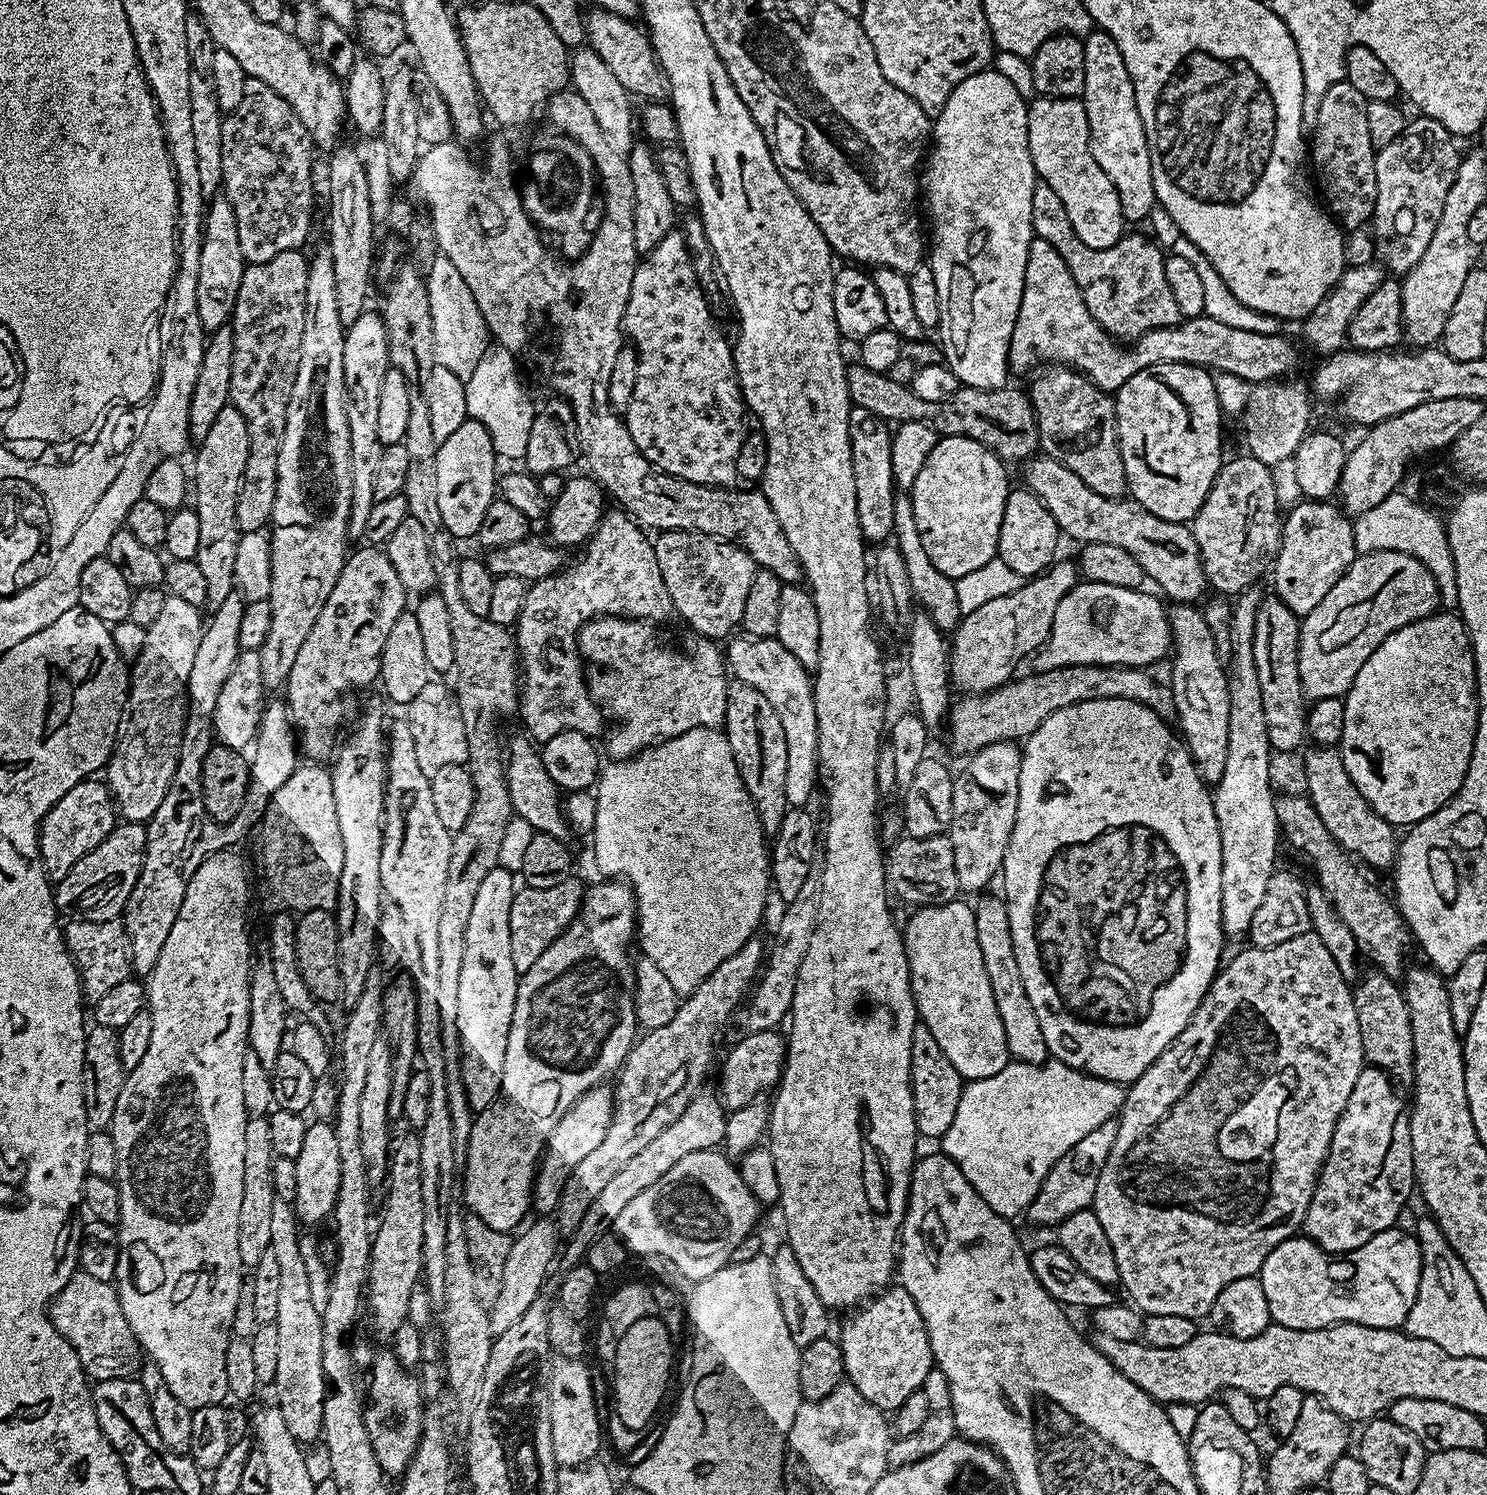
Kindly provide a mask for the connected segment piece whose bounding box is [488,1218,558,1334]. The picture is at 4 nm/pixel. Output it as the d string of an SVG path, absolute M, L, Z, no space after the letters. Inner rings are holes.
M536 1218L532 1225L529 1223L513 1239L510 1246L510 1255L506 1258L505 1271L502 1274L502 1294L498 1294L498 1302L490 1305L488 1317L493 1333L499 1334L510 1330L526 1310L530 1310L530 1302L534 1302L542 1294L540 1288L544 1284L544 1275L548 1272L548 1267L552 1264L552 1259L557 1259L558 1244L556 1248L556 1236L558 1229L551 1219ZM525 1231L525 1232L524 1232ZM524 1232L524 1233L523 1233Z

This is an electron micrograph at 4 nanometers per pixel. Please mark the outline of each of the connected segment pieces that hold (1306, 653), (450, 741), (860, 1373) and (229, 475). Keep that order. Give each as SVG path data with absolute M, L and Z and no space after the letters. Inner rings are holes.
M1394 550L1381 552L1365 552L1357 555L1354 563L1349 566L1334 582L1334 590L1310 610L1308 616L1300 622L1300 649L1298 650L1298 674L1302 682L1302 690L1309 701L1322 698L1341 698L1348 695L1352 689L1354 678L1358 678L1358 670L1366 666L1366 658L1378 650L1378 646L1394 630L1406 626L1410 622L1418 622L1431 616L1441 607L1438 582L1418 558L1410 558L1410 554L1402 554Z
M430 682L422 686L418 698L406 705L406 719L410 726L410 734L414 734L414 750L418 757L418 766L422 766L422 774L432 777L442 770L442 766L454 766L464 764L468 759L468 739L466 738L466 726L462 722L462 710L456 701L456 693L451 687L444 684Z
M889 1286L875 1298L859 1305L849 1316L852 1317L841 1326L840 1336L838 1335L847 1383L853 1384L858 1394L862 1394L866 1402L878 1406L881 1412L895 1413L896 1408L902 1406L906 1398L910 1398L910 1394L920 1391L926 1382L926 1374L930 1374L934 1366L930 1338L922 1322L922 1314L918 1314L914 1298L910 1298L903 1286Z
M231 402L214 418L206 438L198 441L196 452L196 476L194 472L194 507L198 514L198 554L196 562L206 578L207 607L215 610L230 598L236 588L234 558L238 555L238 542L242 535L236 517L240 487L246 474L246 462L250 458L250 430L246 418Z

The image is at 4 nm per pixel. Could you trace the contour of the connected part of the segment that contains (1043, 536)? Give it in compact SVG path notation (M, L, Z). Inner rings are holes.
M1023 486L1013 487L1008 493L1002 514L997 557L1006 562L1010 570L1018 570L1020 576L1031 578L1040 575L1057 559L1056 547L1060 540L1062 541L1062 533L1054 522L1054 514L1046 510L1046 506L1030 489Z

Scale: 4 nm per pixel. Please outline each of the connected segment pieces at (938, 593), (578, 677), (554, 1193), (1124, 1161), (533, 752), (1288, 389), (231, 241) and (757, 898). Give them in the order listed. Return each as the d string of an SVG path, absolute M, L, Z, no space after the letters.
M897 491L894 498L894 526L892 536L896 548L902 554L902 562L906 562L906 574L910 574L910 586L915 601L927 612L928 617L945 634L952 634L960 625L962 615L958 606L958 590L956 581L951 576L942 574L930 557L926 554L926 546L922 546L922 534L918 534L918 522L914 522L914 506L911 495L907 491Z
M605 511L591 540L583 545L584 553L573 564L571 561L554 575L535 581L525 594L525 605L514 625L522 669L518 716L524 719L523 731L533 741L543 742L566 730L593 738L605 731L606 716L588 691L580 653L578 637L588 621L601 616L622 616L661 622L673 615L670 590L666 590L662 570L658 570L655 543L627 512L615 511Z
M607 1083L595 1084L582 1098L562 1114L558 1126L550 1134L548 1143L544 1146L544 1151L540 1158L540 1163L536 1169L536 1180L532 1184L532 1208L540 1211L540 1214L555 1213L562 1198L562 1190L578 1162L582 1158L587 1158L594 1149L602 1142L606 1130L610 1130L612 1114L616 1111L616 1097L613 1089Z
M1311 930L1303 932L1298 938L1290 938L1290 942L1278 942L1278 946L1270 946L1269 948L1248 946L1245 948L1245 952L1238 953L1229 964L1227 961L1217 972L1216 977L1212 979L1212 984L1208 988L1207 994L1202 998L1198 1010L1192 1015L1190 1022L1184 1027L1180 1037L1139 1078L1132 1081L1124 1097L1124 1106L1118 1113L1120 1121L1118 1138L1114 1138L1114 1146L1110 1150L1110 1158L1106 1158L1106 1166L1102 1166L1102 1174L1098 1174L1098 1190L1092 1199L1091 1209L1096 1213L1098 1222L1102 1222L1102 1230L1106 1230L1106 1238L1110 1238L1110 1250L1114 1250L1114 1262L1118 1262L1120 1284L1122 1288L1128 1291L1129 1298L1127 1297L1127 1299L1141 1313L1149 1316L1154 1314L1178 1314L1182 1318L1190 1318L1195 1321L1199 1321L1201 1319L1200 1316L1207 1317L1214 1306L1214 1298L1218 1298L1218 1294L1222 1294L1222 1290L1226 1286L1230 1286L1230 1282L1238 1282L1238 1278L1256 1276L1259 1273L1262 1262L1266 1262L1270 1250L1274 1250L1274 1246L1278 1246L1284 1240L1289 1240L1290 1237L1297 1235L1301 1231L1306 1218L1306 1210L1310 1206L1310 1198L1316 1189L1316 1179L1320 1176L1321 1170L1324 1169L1324 1159L1330 1150L1334 1126L1338 1122L1342 1110L1346 1110L1346 1102L1350 1102L1350 1090L1354 1090L1354 1082L1358 1079L1358 1074L1362 1074L1362 1070L1366 1067L1364 1051L1362 1050L1362 1034L1358 1030L1358 1014L1354 1006L1353 989L1350 987L1349 981L1344 979L1342 970L1338 970L1338 962L1334 962L1334 958L1330 958L1330 950L1326 950L1326 946L1322 946L1322 942L1316 937L1315 932Z
M519 735L514 737L512 745L509 748L507 745L506 748L506 775L513 813L530 822L534 832L548 832L559 840L571 841L574 828L565 813L561 789L557 788L550 774L546 774L544 758L537 745L527 735Z
M1296 378L1266 380L1263 384L1255 385L1251 389L1242 417L1247 455L1258 458L1258 462L1269 466L1287 465L1310 431L1308 423L1312 420L1312 404L1308 401L1309 385L1299 384L1292 379Z
M225 198L209 199L204 214L202 254L198 261L198 318L205 333L217 332L231 321L245 267L242 245L238 242L238 222L234 218L234 206L230 206Z
M695 728L686 730L674 738L653 744L650 748L640 749L639 754L628 760L612 760L603 765L600 778L594 785L596 797L596 818L590 829L592 836L592 856L596 859L596 868L604 878L623 878L636 893L636 927L638 929L638 948L650 957L654 966L670 978L670 986L679 992L681 997L689 996L692 991L712 973L714 966L726 962L735 952L740 951L746 941L757 935L756 927L761 927L764 918L764 907L770 895L770 848L760 818L756 813L754 802L738 774L734 754L730 750L728 737L720 728Z

